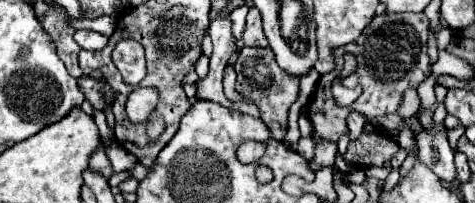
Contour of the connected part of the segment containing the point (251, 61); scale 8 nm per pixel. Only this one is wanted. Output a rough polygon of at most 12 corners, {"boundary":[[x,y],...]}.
{"boundary":[[243,47],[237,91],[255,101],[281,141],[299,77],[275,63],[271,47]]}

